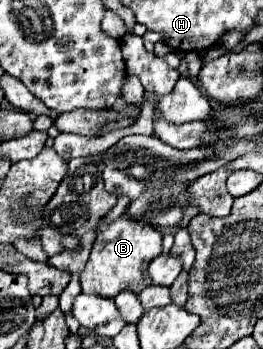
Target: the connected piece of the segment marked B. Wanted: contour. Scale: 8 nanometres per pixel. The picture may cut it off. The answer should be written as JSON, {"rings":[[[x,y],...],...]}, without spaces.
{"rings":[[[121,216],[119,220],[101,226],[97,240],[91,248],[87,266],[81,272],[83,292],[105,298],[115,298],[123,290],[139,294],[151,284],[147,266],[157,254],[161,254],[161,248],[163,248],[163,236],[149,224],[135,224],[131,220],[125,220],[125,216]]]}

